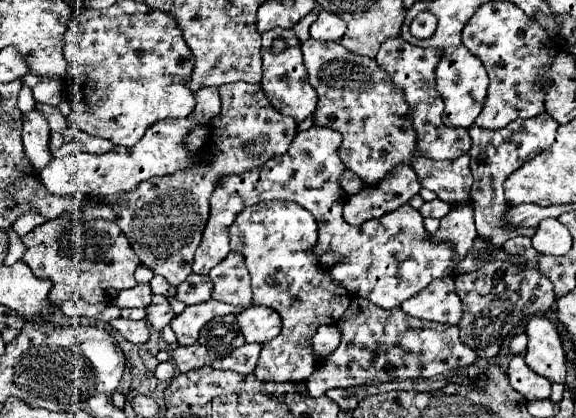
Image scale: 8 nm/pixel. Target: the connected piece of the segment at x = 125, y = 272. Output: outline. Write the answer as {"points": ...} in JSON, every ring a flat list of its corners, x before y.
{"points":[[56,218,36,226,22,238,28,252,24,254,24,262,32,268,34,276,46,278,52,282,50,304,60,306,66,300,84,300,88,304,112,304,120,290,128,290,136,284,134,270,140,266,138,256,128,244,124,232,108,220,72,220,72,218]]}

